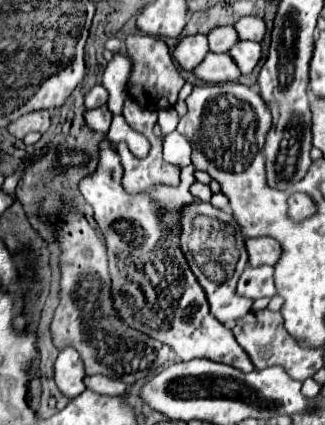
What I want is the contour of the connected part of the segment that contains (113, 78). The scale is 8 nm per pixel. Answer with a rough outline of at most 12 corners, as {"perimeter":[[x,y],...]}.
{"perimeter":[[114,54],[102,76],[108,108],[122,114],[130,62]]}

